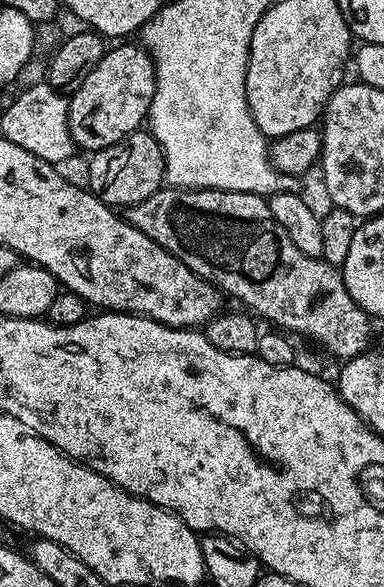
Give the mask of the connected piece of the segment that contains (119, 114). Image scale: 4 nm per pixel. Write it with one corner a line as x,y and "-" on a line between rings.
121,41
110,46
105,52
103,61
95,65
95,69
69,96
69,112
67,113
67,125
71,129
74,148
81,147
86,153
102,151
127,137
133,131
142,130
143,124
149,118
151,101
155,97
155,69
153,59
144,47
133,41

